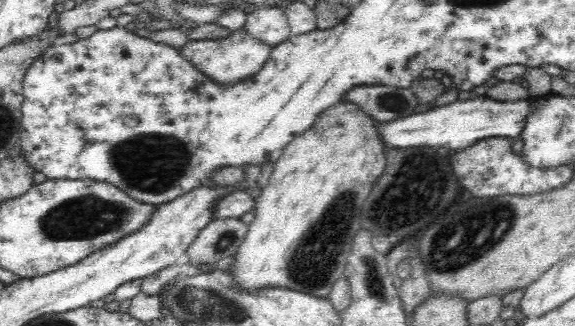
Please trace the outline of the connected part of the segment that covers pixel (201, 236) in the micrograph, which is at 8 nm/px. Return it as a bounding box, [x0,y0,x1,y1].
[183,219,248,266]

